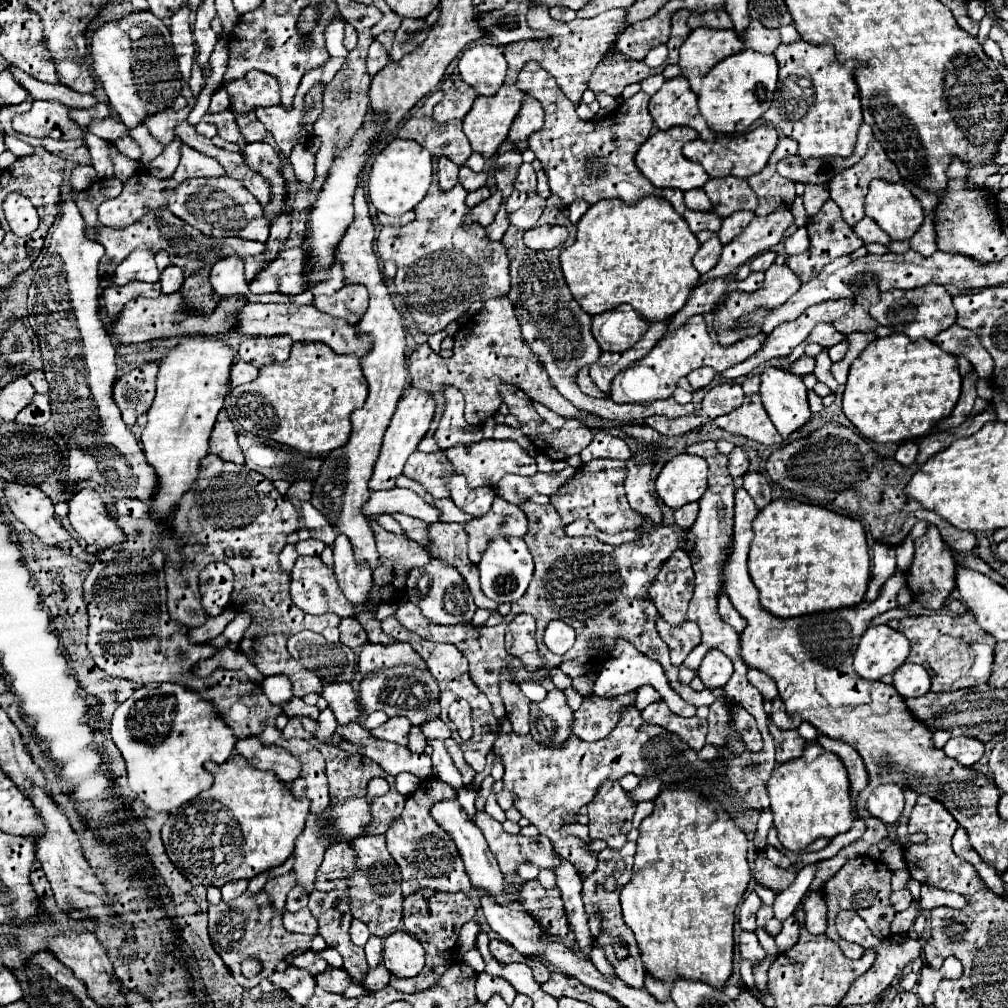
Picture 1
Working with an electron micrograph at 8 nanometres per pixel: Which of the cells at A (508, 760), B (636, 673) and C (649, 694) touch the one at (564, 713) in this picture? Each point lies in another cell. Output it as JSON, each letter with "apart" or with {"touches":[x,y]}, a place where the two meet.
{"A":{"touches":[546,743]},"B":"apart","C":"apart"}

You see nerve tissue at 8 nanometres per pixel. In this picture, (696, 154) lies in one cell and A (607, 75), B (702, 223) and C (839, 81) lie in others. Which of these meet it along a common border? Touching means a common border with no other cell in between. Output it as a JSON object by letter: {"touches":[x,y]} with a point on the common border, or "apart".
{"A":"apart","B":"apart","C":{"touches":[774,128]}}

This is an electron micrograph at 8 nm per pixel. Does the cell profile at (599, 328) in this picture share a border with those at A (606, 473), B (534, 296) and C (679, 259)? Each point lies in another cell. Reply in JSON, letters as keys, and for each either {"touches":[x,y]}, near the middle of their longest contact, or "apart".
{"A":"apart","B":{"touches":[593,335]},"C":{"touches":[625,304]}}

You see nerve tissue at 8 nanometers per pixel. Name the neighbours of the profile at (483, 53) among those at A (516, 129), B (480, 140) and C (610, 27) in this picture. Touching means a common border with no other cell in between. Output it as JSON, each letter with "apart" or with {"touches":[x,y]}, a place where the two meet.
{"A":"apart","B":{"touches":[493,94]},"C":{"touches":[506,64]}}

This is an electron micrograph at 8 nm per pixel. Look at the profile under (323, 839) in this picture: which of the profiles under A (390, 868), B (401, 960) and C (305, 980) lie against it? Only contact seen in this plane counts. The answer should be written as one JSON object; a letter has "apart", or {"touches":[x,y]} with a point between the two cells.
{"A":{"touches":[359,836]},"B":"apart","C":"apart"}

